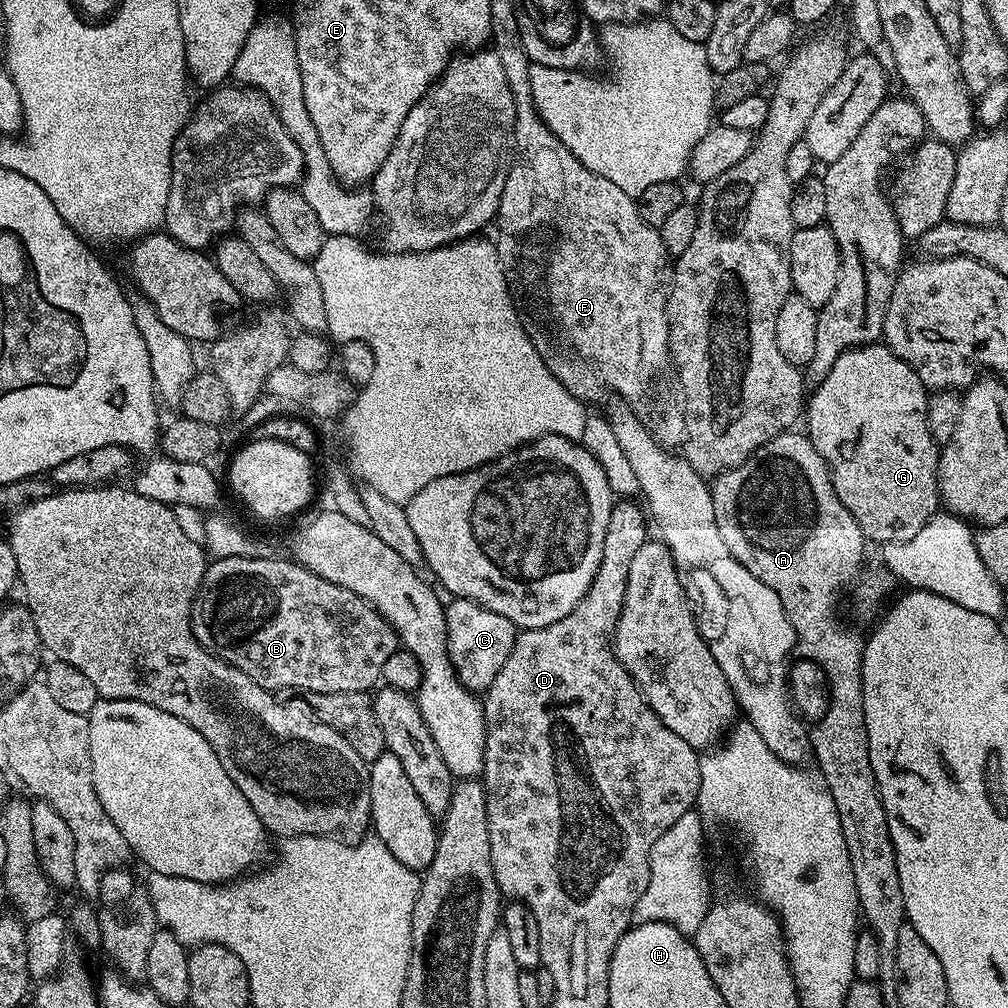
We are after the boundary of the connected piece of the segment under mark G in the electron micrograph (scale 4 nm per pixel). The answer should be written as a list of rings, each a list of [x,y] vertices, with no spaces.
[[[877,342],[874,344],[864,344],[861,348],[850,348],[848,351],[844,352],[836,362],[834,366],[830,366],[830,372],[826,374],[826,378],[822,378],[822,382],[818,385],[815,385],[811,389],[810,395],[806,400],[806,420],[808,416],[808,429],[806,429],[806,435],[809,440],[812,441],[812,445],[818,450],[818,454],[825,462],[828,463],[828,473],[832,476],[832,485],[834,490],[838,494],[838,498],[842,502],[842,506],[846,506],[846,510],[850,510],[850,514],[854,514],[854,522],[858,522],[858,526],[864,531],[865,537],[869,541],[877,540],[880,546],[886,544],[893,544],[894,542],[910,542],[910,538],[914,538],[914,534],[918,534],[918,530],[922,530],[922,526],[926,526],[926,522],[930,522],[932,516],[937,515],[938,509],[941,507],[940,503],[940,492],[935,488],[936,487],[936,475],[938,474],[938,462],[940,461],[940,450],[941,445],[938,445],[934,442],[934,438],[930,434],[930,426],[926,426],[926,402],[930,395],[929,389],[924,387],[922,378],[918,378],[918,374],[913,368],[908,365],[906,362],[902,362],[902,358],[898,358],[898,354],[894,354],[888,345],[883,342]]]

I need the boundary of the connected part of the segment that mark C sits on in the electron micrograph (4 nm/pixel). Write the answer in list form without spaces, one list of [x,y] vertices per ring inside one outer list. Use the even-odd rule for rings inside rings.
[[[449,599],[444,613],[448,656],[456,668],[456,679],[462,681],[474,693],[487,692],[494,678],[498,678],[498,670],[502,670],[506,658],[510,658],[510,650],[514,650],[518,635],[516,625],[502,618],[502,614],[494,614],[494,610],[486,610],[486,606],[473,600]]]

